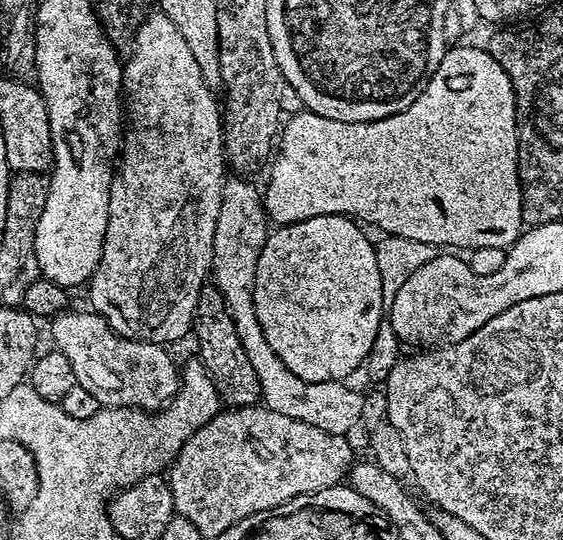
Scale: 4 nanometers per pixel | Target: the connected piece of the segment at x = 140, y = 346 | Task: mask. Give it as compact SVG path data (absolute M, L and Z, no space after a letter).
M67 309L49 320L53 346L70 362L77 386L101 397L103 408L138 408L143 413L165 408L180 386L174 359L166 352L169 350L161 343L123 339L110 330L101 315L85 310Z

